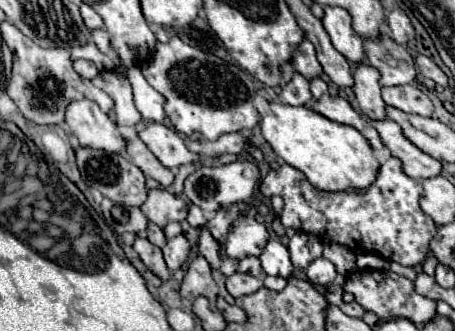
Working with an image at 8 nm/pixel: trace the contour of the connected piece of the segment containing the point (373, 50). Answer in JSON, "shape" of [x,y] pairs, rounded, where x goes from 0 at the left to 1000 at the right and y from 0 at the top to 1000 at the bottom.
{"shape":[[[848,97],[831,115],[804,115],[800,145],[813,199],[822,199],[840,230],[840,260],[888,260],[914,242],[914,205],[897,145],[870,133]]]}

